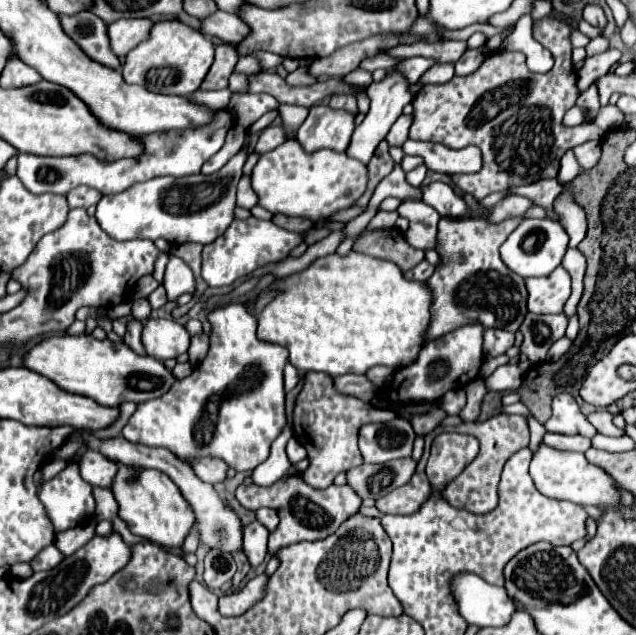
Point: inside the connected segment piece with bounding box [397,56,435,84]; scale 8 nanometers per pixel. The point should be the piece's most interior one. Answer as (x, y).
(414, 67)

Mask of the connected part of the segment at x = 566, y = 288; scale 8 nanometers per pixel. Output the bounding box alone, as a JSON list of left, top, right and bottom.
[527,266,571,314]

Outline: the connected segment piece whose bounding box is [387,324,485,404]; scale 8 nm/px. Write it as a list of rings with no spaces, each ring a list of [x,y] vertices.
[[[461,326],[461,330],[453,330],[445,334],[445,338],[437,338],[425,344],[417,362],[407,368],[397,370],[393,384],[387,388],[387,396],[393,402],[437,402],[447,390],[457,390],[461,384],[465,386],[475,376],[479,376],[483,364],[483,326]]]

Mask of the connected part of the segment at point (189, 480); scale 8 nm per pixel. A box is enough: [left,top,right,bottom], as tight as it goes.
[85,434,243,554]

